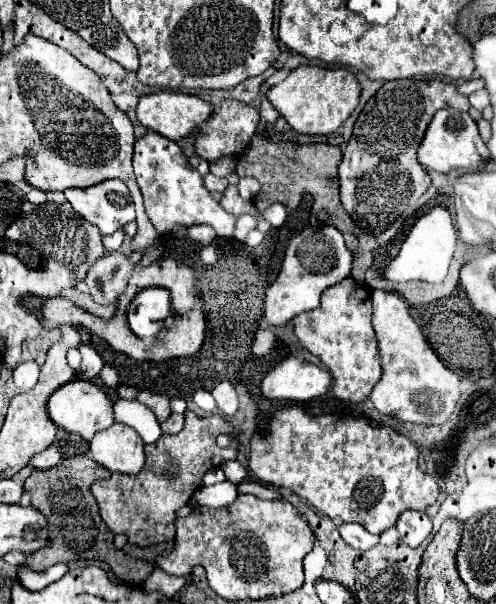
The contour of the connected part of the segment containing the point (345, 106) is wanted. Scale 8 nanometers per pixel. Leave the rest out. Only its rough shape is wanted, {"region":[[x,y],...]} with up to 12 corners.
{"region":[[300,65],[266,97],[298,133],[338,131],[360,103],[348,69]]}

